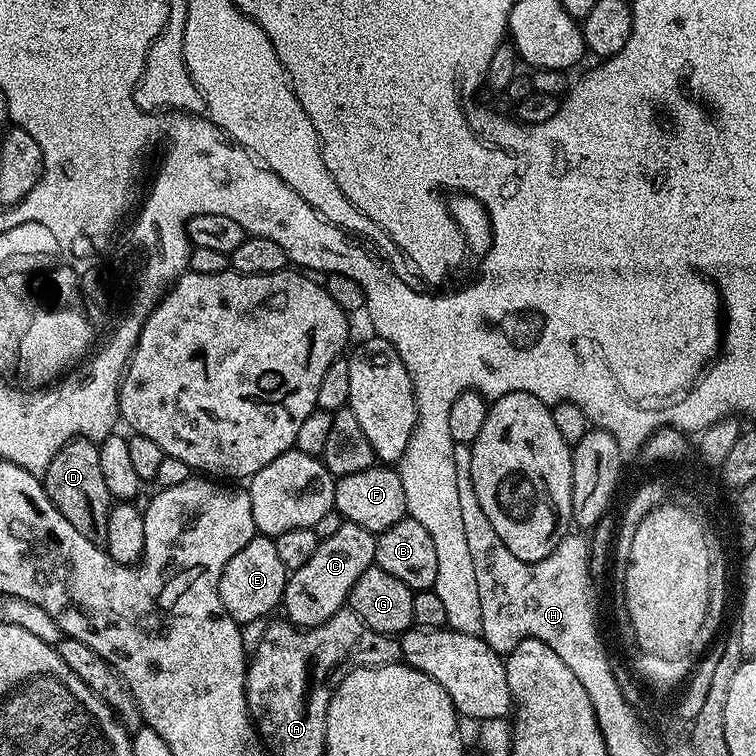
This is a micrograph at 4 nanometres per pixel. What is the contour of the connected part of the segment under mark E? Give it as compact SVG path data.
M257 535L222 570L222 578L218 582L218 594L226 614L234 618L236 623L243 626L255 619L270 617L272 611L281 607L286 590L286 582L290 573L278 559L278 546L271 536Z

